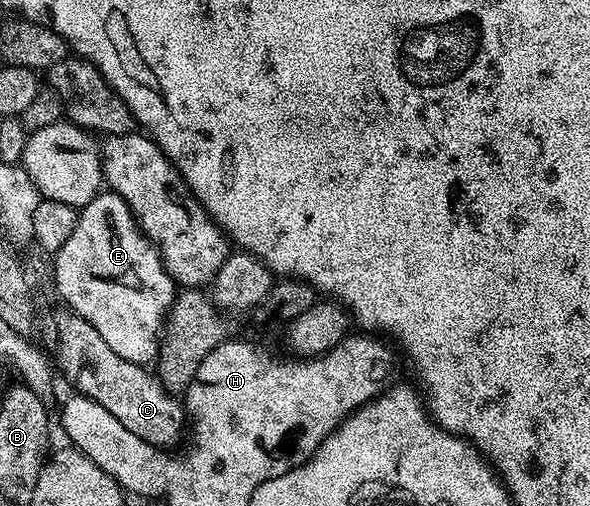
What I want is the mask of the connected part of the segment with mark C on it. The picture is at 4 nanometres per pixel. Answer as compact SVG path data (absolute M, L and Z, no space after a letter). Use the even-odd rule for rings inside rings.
M66 312L55 318L55 354L53 362L58 373L67 377L74 393L91 398L105 412L117 416L133 436L141 436L154 446L175 448L180 445L179 437L185 434L185 406L171 391L166 390L147 366L125 360L101 340L101 332L93 328L80 314Z

